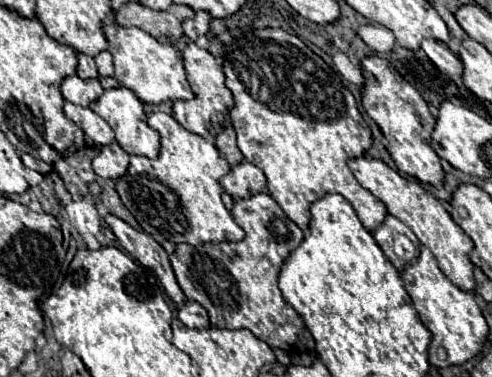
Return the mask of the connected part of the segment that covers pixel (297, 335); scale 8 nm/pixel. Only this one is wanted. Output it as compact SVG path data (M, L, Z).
M258 193L252 197L234 197L232 207L234 221L246 231L246 237L242 241L226 241L226 243L202 243L202 245L176 245L176 251L170 255L172 269L176 273L178 285L184 291L186 299L200 303L210 317L210 325L224 327L224 329L250 329L260 341L264 341L270 347L280 347L284 351L296 351L296 353L308 353L314 355L314 339L306 331L302 317L284 301L276 279L280 273L280 267L290 251L298 247L298 243L304 239L300 227L286 217L286 213L278 207L278 203L268 193Z

